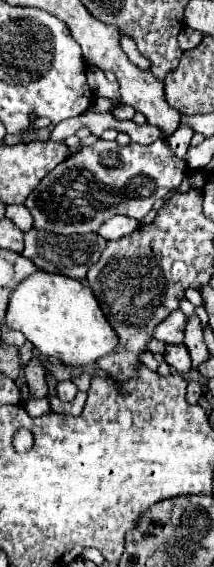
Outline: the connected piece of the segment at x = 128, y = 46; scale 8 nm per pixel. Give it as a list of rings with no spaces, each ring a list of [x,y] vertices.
[[[123,36],[120,40],[120,46],[127,54],[128,58],[139,68],[148,70],[150,68],[150,62],[144,56],[142,56],[135,44],[135,42],[128,36]]]

